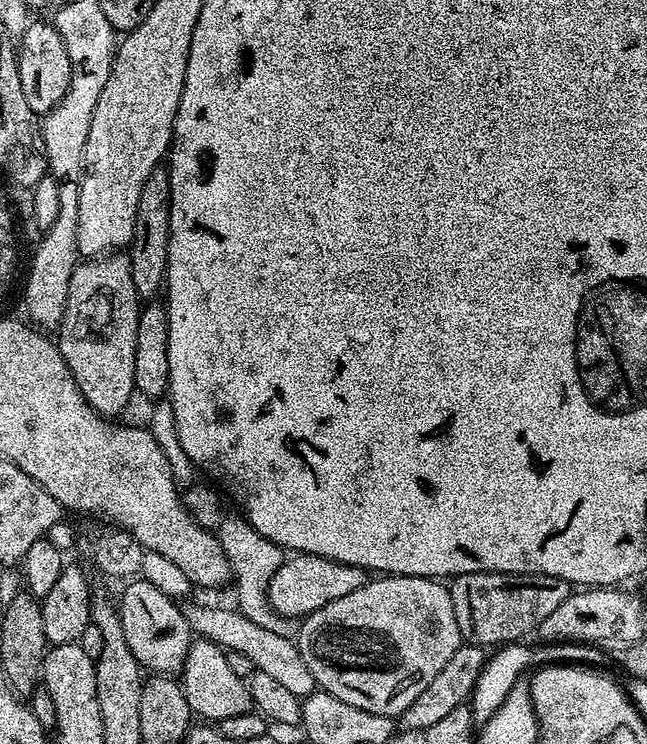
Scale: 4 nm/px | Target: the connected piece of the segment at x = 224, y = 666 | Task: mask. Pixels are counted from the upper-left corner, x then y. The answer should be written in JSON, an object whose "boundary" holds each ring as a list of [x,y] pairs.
{"boundary":[[[193,639],[188,648],[188,657],[182,673],[182,687],[186,694],[186,702],[190,710],[204,722],[219,722],[226,718],[235,718],[237,714],[253,711],[252,695],[245,677],[234,674],[230,670],[225,649],[213,640]]]}

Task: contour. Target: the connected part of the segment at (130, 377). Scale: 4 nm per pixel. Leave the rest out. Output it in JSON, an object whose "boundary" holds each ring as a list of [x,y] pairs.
{"boundary":[[[123,251],[106,256],[85,259],[77,263],[70,278],[70,290],[66,298],[66,310],[58,329],[58,347],[82,398],[105,418],[116,418],[134,396],[134,350],[138,338],[138,318],[142,301],[134,290],[134,278],[130,274],[130,262]]]}

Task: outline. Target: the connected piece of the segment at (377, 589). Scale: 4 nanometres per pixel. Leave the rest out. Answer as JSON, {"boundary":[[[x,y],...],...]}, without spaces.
{"boundary":[[[384,574],[303,617],[298,628],[298,647],[317,685],[334,694],[334,698],[342,698],[342,702],[350,702],[350,706],[370,714],[396,718],[404,713],[410,702],[438,678],[442,666],[450,662],[462,643],[451,591],[440,584],[443,583],[439,579],[430,576]]]}

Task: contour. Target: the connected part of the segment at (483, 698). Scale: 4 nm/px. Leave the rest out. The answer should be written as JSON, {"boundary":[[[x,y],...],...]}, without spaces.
{"boundary":[[[552,642],[549,644],[537,644],[532,648],[527,644],[505,645],[497,649],[489,657],[479,674],[478,682],[475,684],[475,690],[470,697],[470,707],[472,709],[473,721],[477,725],[485,724],[493,714],[496,713],[499,706],[503,704],[510,688],[514,686],[519,677],[525,675],[529,670],[537,667],[546,666],[553,663],[567,664],[594,664],[598,658],[599,649],[593,645],[581,645],[576,642]]]}

